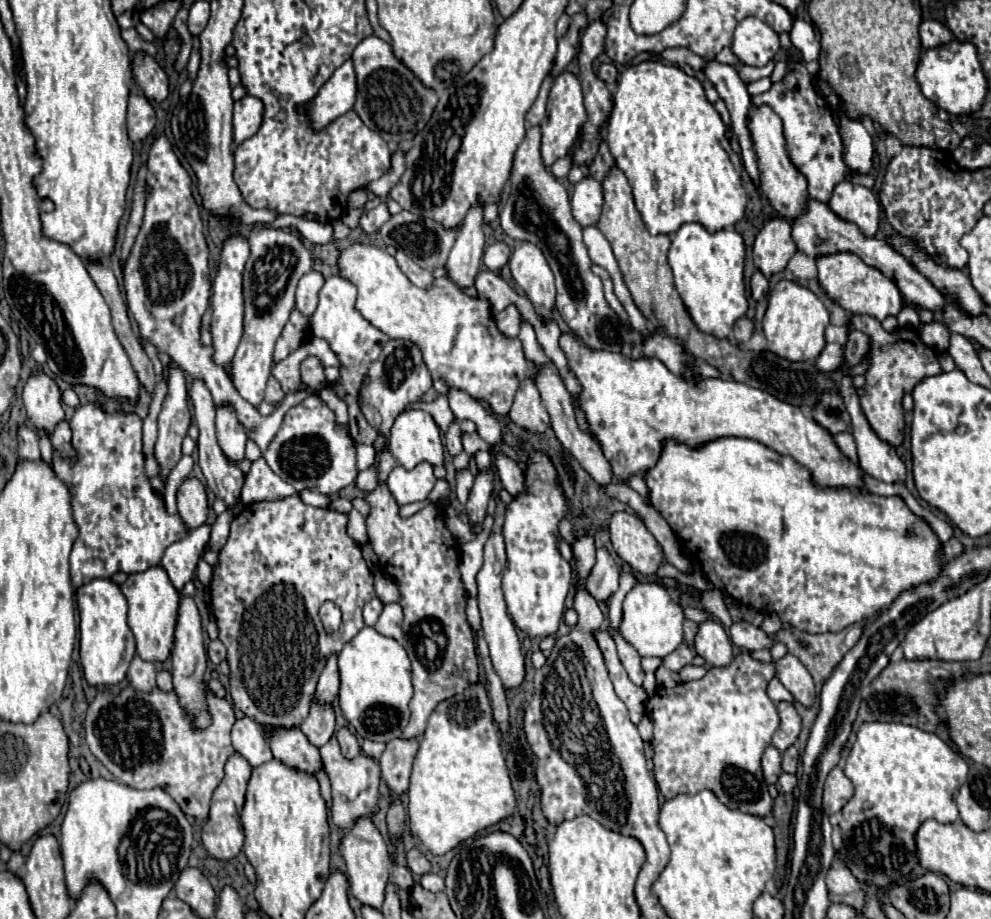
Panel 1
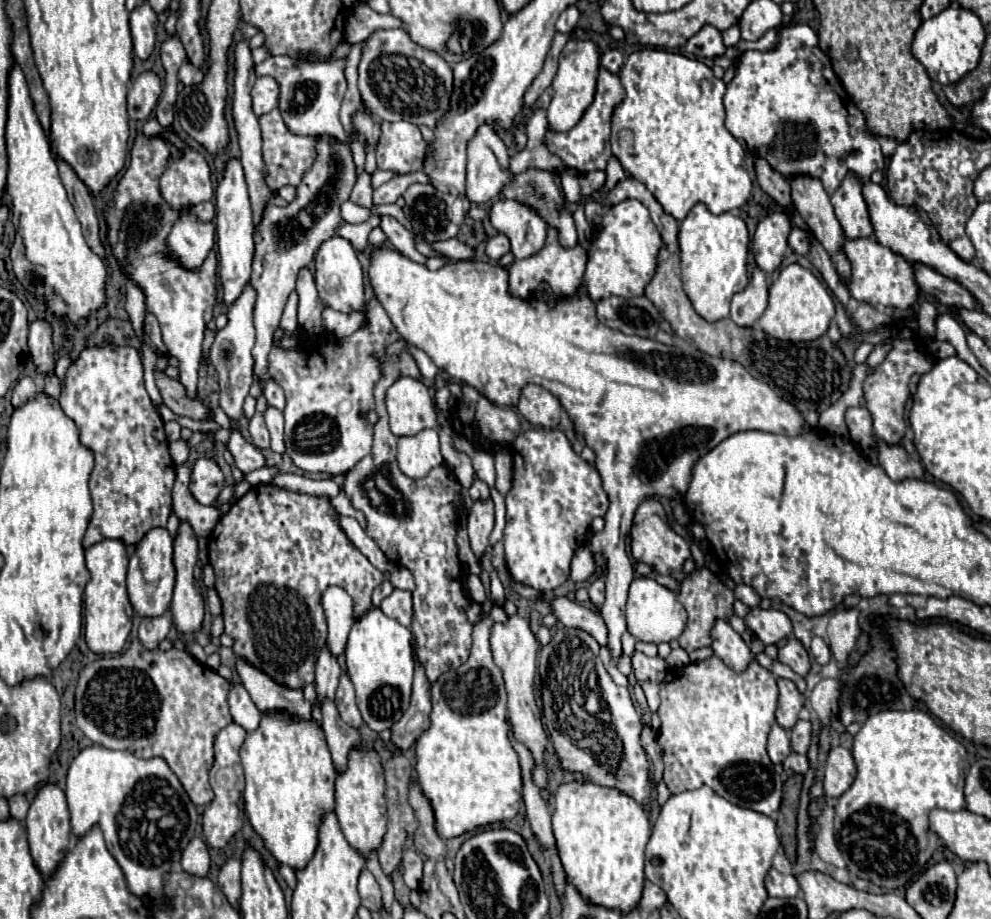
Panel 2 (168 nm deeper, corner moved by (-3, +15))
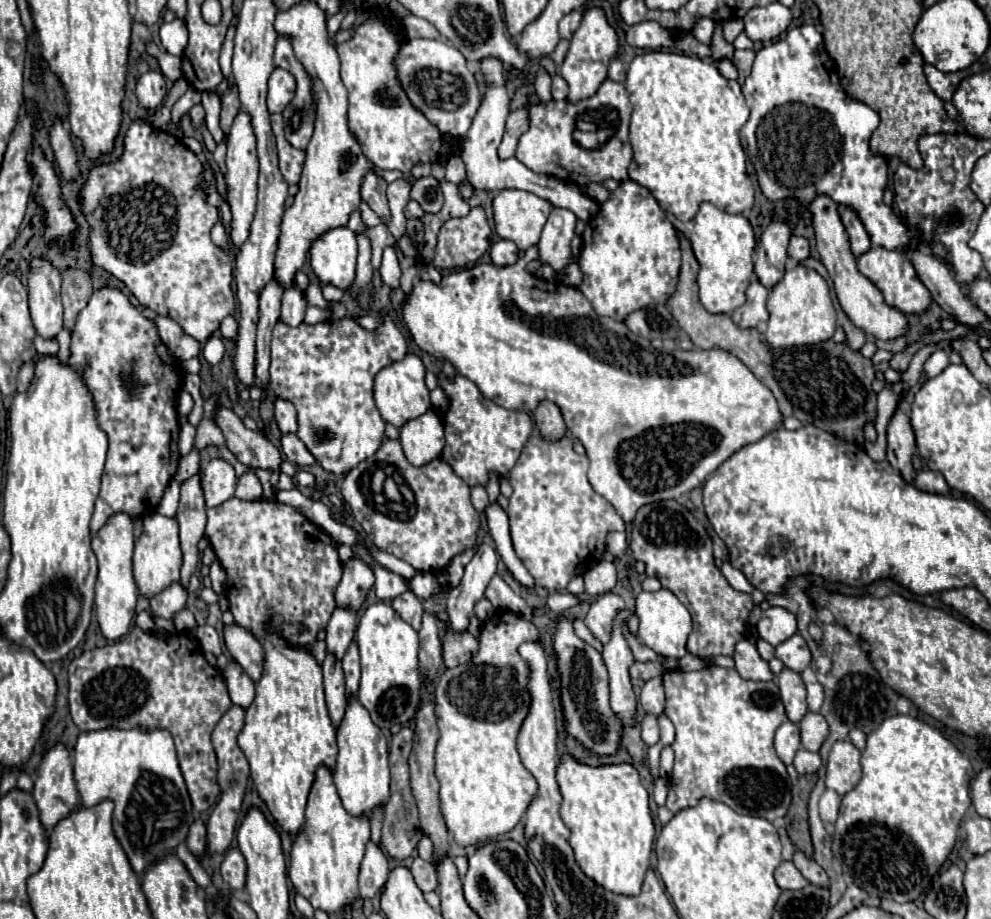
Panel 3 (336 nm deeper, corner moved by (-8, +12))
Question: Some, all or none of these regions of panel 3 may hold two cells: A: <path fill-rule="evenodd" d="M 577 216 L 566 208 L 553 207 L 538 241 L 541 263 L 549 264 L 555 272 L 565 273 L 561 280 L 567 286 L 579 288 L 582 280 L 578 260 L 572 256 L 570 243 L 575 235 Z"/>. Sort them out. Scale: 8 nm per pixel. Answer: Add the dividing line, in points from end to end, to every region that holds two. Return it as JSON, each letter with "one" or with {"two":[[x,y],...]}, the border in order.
{"A":"one"}

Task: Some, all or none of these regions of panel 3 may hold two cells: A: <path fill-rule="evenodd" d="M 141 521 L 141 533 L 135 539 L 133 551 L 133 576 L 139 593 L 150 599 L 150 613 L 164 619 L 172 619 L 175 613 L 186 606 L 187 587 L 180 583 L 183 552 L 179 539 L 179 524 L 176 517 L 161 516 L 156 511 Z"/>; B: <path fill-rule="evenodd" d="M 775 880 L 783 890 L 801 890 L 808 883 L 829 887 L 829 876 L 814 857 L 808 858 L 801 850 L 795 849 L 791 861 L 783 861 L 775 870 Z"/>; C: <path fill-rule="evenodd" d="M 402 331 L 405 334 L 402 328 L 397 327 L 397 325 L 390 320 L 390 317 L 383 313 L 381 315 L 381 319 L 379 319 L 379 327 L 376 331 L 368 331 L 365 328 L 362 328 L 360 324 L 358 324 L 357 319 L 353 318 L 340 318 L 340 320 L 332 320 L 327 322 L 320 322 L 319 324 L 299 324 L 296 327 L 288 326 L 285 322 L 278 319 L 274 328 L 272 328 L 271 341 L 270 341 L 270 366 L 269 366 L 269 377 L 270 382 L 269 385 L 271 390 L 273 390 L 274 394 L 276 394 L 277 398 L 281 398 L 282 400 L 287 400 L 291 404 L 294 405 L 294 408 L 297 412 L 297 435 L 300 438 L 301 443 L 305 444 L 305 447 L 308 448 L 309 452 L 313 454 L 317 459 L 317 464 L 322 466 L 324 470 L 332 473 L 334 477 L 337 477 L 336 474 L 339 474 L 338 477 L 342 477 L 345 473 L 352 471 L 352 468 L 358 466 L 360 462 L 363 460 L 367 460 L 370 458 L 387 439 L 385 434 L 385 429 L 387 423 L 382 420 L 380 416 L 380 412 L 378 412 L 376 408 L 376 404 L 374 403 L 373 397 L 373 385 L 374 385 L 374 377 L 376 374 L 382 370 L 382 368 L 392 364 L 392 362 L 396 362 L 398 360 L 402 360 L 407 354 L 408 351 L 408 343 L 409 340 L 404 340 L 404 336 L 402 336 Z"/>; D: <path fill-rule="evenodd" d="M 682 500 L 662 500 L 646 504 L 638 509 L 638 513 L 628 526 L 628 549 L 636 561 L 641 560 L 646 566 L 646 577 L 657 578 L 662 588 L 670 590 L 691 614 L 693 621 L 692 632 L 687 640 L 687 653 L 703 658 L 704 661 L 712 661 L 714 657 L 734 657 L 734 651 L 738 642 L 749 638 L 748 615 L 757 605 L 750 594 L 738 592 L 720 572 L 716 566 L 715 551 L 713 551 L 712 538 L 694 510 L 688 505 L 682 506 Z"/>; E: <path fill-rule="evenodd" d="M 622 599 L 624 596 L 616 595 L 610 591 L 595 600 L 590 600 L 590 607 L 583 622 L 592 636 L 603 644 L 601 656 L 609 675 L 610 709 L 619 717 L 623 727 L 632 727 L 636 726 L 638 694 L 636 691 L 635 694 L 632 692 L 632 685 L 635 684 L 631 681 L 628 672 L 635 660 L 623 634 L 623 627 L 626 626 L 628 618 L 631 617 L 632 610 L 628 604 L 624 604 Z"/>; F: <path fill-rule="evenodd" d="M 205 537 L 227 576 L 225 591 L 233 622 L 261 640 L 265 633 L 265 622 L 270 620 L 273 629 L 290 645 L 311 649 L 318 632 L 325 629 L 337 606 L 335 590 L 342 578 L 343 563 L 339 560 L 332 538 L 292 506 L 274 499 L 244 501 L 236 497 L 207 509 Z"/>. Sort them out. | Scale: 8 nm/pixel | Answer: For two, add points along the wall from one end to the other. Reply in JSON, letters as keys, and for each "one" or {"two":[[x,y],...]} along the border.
{"A":{"two":[[178,580],[172,581],[161,591],[149,598]]},"B":{"two":[[792,861],[793,865],[809,882]]},"C":"one","D":"one","E":{"two":[[628,608],[623,608],[616,615],[610,639],[603,645]]},"F":"one"}

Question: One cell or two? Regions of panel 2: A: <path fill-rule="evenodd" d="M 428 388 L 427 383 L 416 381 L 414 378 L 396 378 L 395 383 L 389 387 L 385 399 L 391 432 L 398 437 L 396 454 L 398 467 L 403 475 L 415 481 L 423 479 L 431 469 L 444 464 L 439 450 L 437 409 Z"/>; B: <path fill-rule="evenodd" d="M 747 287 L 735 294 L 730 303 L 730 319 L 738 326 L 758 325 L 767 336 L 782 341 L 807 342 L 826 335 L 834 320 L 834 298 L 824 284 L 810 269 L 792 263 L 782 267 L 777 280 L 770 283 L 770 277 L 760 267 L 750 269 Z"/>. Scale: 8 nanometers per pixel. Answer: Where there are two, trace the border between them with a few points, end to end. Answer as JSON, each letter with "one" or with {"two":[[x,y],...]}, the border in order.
{"A":{"two":[[436,430],[434,428],[425,428],[411,436],[400,436],[398,438]]},"B":{"two":[[769,282],[767,305],[757,319],[757,324]]}}

